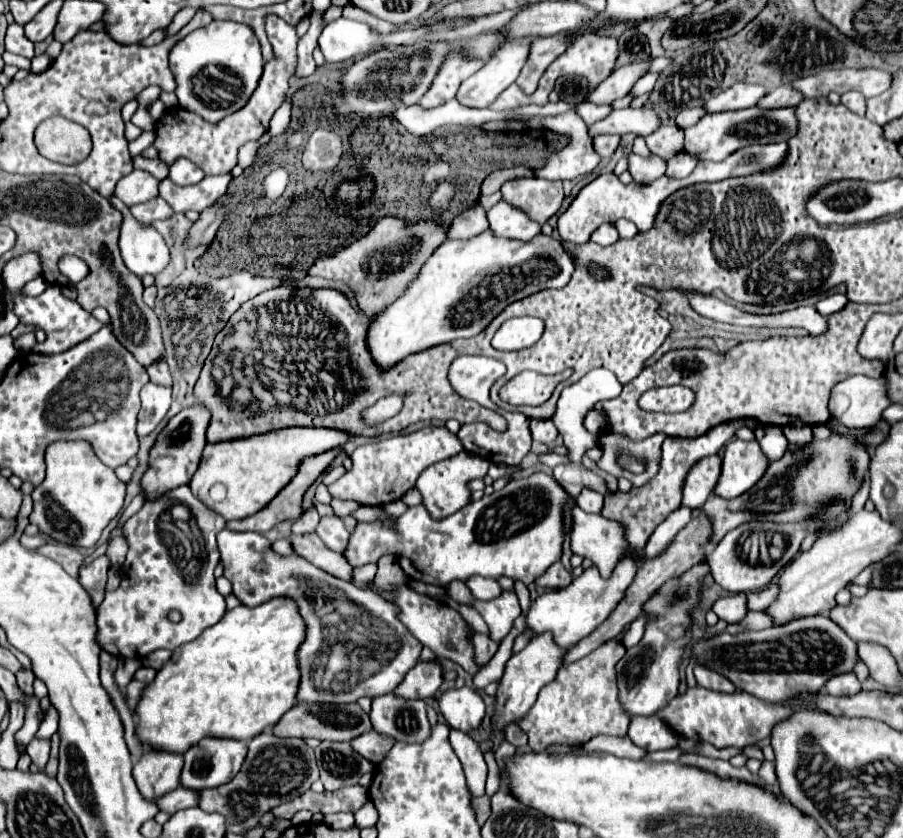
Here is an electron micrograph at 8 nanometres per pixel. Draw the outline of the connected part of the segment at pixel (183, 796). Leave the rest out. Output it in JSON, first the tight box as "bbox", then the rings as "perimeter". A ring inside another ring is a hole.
{"bbox":[155,786,197,814],"perimeter":[[[179,786],[177,790],[167,792],[165,796],[159,796],[155,802],[157,802],[157,808],[159,808],[161,812],[175,814],[175,812],[179,812],[179,810],[197,806],[197,792]]]}

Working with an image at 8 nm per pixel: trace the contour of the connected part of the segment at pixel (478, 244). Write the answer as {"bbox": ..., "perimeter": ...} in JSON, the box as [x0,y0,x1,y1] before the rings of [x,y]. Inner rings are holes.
{"bbox":[369,230,571,368],"perimeter":[[[485,230],[467,240],[447,240],[423,264],[409,290],[375,316],[375,322],[369,326],[369,350],[377,364],[389,368],[425,348],[457,338],[471,338],[483,332],[509,304],[547,288],[563,288],[571,274],[571,256],[559,240],[545,234],[535,236],[531,242],[521,242],[499,238],[491,230]],[[475,286],[479,290],[477,306],[465,304],[465,308],[461,308],[461,322],[453,320],[453,312]]]}

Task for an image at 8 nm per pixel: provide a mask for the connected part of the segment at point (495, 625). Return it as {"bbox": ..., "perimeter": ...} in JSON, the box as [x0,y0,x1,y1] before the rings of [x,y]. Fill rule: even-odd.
{"bbox":[475,592,521,644],"perimeter":[[[503,592],[499,598],[493,598],[489,602],[477,600],[475,608],[483,616],[483,620],[487,622],[491,640],[495,640],[497,644],[509,634],[515,618],[521,614],[519,600],[517,600],[515,592]]]}

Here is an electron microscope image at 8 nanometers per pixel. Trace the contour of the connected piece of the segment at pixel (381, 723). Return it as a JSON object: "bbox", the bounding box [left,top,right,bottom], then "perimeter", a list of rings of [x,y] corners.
{"bbox":[371,692,431,742],"perimeter":[[[393,692],[373,698],[371,706],[373,730],[403,742],[421,742],[429,736],[431,726],[423,700],[407,700]]]}

